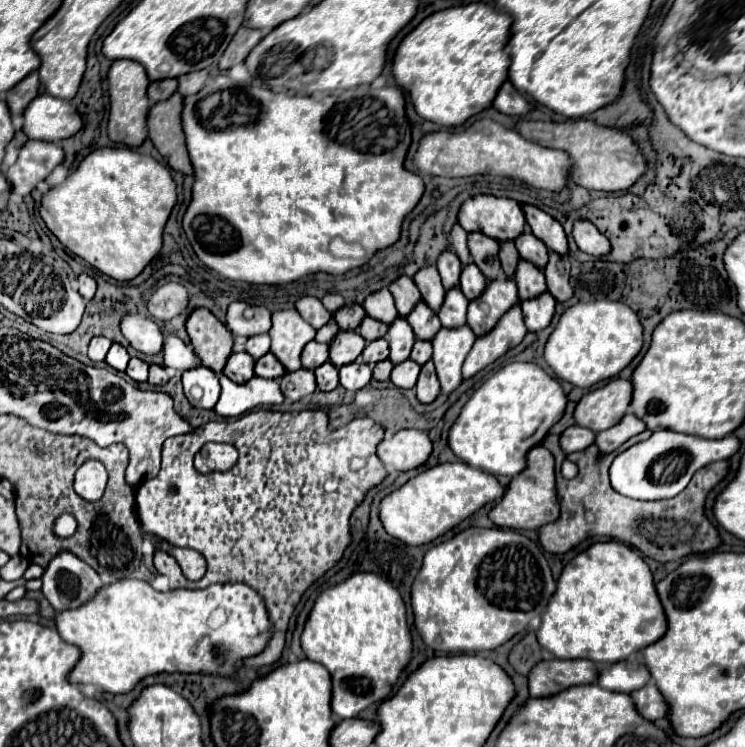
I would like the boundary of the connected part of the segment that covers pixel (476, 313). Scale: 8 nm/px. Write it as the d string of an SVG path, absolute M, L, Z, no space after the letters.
M497 278L487 284L483 294L469 304L467 324L477 332L477 336L489 332L497 320L519 302L517 284L513 278Z

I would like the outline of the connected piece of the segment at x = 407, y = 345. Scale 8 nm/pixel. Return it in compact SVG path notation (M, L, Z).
M397 316L391 324L389 324L389 330L387 330L387 336L385 336L391 344L391 354L389 354L389 360L393 364L399 364L403 362L405 358L409 358L411 354L411 348L415 344L415 334L413 334L413 328L409 326L409 322L403 318L403 316Z

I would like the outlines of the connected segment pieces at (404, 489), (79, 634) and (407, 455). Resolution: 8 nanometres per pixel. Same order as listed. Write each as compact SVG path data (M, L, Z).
M465 462L435 464L429 470L407 480L395 492L383 496L379 504L379 520L385 532L393 538L419 546L443 536L483 504L499 500L501 494L503 488L493 474L471 468Z
M125 578L125 580L117 580L117 582L111 582L103 588L99 588L95 592L95 596L91 600L87 600L83 606L75 608L75 610L63 610L63 612L57 612L55 614L55 628L59 632L59 636L77 646L79 652L81 652L81 658L79 662L75 664L75 668L69 672L69 682L71 684L95 684L95 686L101 686L105 692L113 692L113 694L123 694L123 692L129 692L141 678L149 676L149 674L159 674L159 672L207 672L207 674L219 674L219 676L231 676L239 666L241 666L241 660L247 658L247 656L255 656L259 654L267 640L271 638L271 626L269 626L269 620L267 620L267 612L265 612L265 604L263 604L263 598L249 586L245 584L211 584L203 590L171 590L171 592L157 592L147 580L139 580L139 578Z
M407 428L395 432L391 438L383 438L377 446L387 472L405 472L421 466L431 454L431 440L427 432Z

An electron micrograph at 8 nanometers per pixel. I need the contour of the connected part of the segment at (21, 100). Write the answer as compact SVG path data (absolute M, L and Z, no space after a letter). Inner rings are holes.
M33 70L29 76L25 76L19 84L15 84L7 92L7 106L13 116L21 116L23 108L33 100L33 96L39 94L39 76L37 70Z

